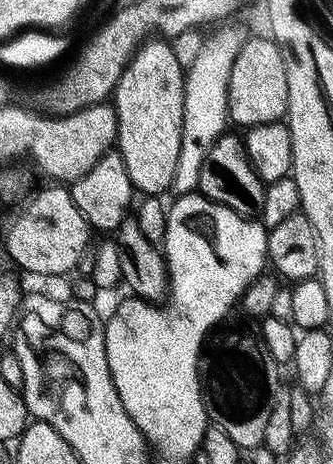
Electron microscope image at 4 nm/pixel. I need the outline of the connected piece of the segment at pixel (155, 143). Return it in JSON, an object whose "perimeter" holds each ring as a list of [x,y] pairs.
{"perimeter":[[[154,37],[144,41],[134,53],[113,91],[112,104],[117,111],[116,147],[139,194],[159,196],[173,186],[180,157],[185,74],[171,44]]]}

